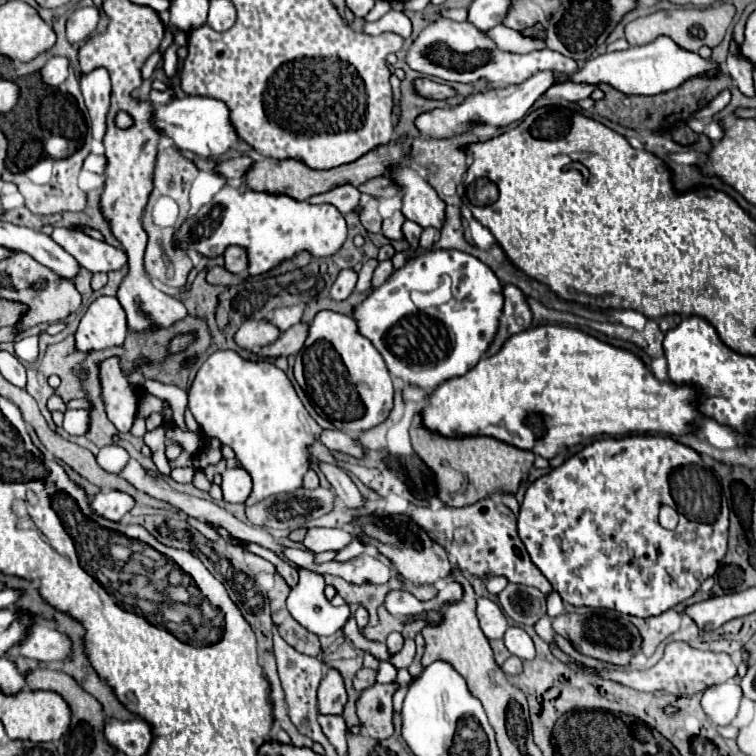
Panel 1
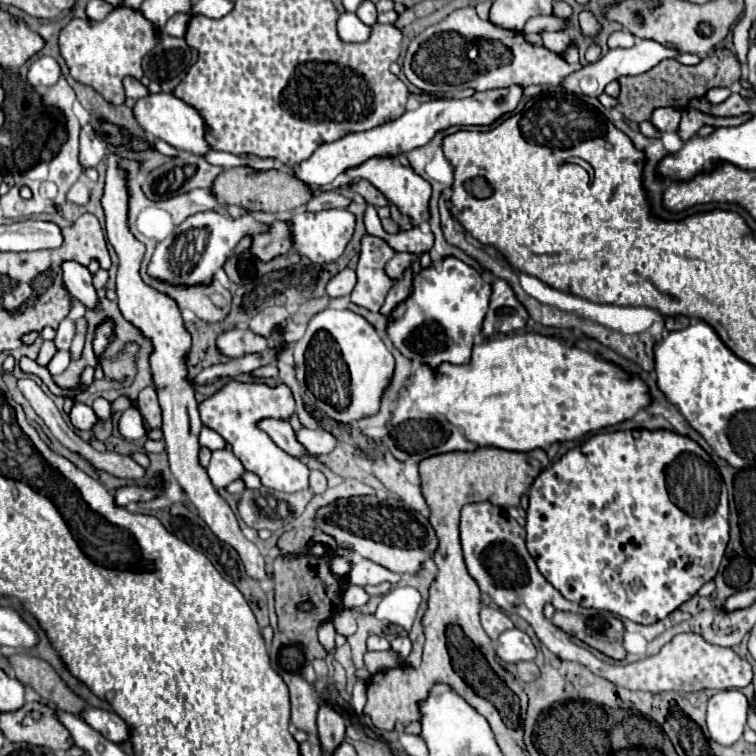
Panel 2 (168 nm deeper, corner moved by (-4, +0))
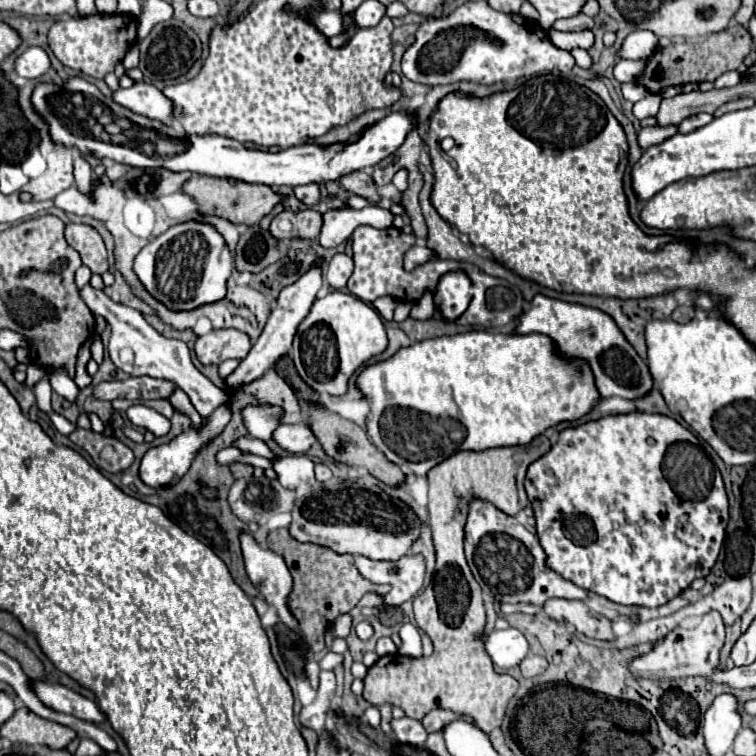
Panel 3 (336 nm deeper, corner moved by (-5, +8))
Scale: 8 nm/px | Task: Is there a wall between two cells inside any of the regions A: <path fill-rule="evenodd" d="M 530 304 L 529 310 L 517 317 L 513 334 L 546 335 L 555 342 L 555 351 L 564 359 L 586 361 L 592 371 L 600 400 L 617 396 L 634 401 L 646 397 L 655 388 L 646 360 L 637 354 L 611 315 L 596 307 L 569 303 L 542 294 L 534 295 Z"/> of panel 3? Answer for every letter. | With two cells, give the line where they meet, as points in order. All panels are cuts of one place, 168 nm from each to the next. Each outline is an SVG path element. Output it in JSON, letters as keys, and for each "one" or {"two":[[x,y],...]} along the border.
{"A":"one"}

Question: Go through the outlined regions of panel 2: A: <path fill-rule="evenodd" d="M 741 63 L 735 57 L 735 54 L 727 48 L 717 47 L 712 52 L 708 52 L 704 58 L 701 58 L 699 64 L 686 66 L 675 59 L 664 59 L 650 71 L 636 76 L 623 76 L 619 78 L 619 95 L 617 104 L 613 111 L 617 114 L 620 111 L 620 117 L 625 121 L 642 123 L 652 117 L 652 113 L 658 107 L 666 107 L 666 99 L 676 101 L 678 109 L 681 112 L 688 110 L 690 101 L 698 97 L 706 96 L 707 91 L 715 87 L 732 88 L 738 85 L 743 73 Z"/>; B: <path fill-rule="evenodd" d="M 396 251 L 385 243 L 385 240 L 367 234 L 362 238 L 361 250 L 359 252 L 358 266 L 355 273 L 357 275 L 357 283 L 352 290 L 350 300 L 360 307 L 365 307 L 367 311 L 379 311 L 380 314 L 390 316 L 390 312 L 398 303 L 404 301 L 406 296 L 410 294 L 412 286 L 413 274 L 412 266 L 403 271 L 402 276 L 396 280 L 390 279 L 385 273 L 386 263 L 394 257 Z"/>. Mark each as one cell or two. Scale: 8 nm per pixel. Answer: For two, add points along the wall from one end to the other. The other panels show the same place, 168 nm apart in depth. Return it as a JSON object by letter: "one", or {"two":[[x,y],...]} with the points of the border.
{"A":"one","B":{"two":[[395,280],[388,289],[379,312]]}}

